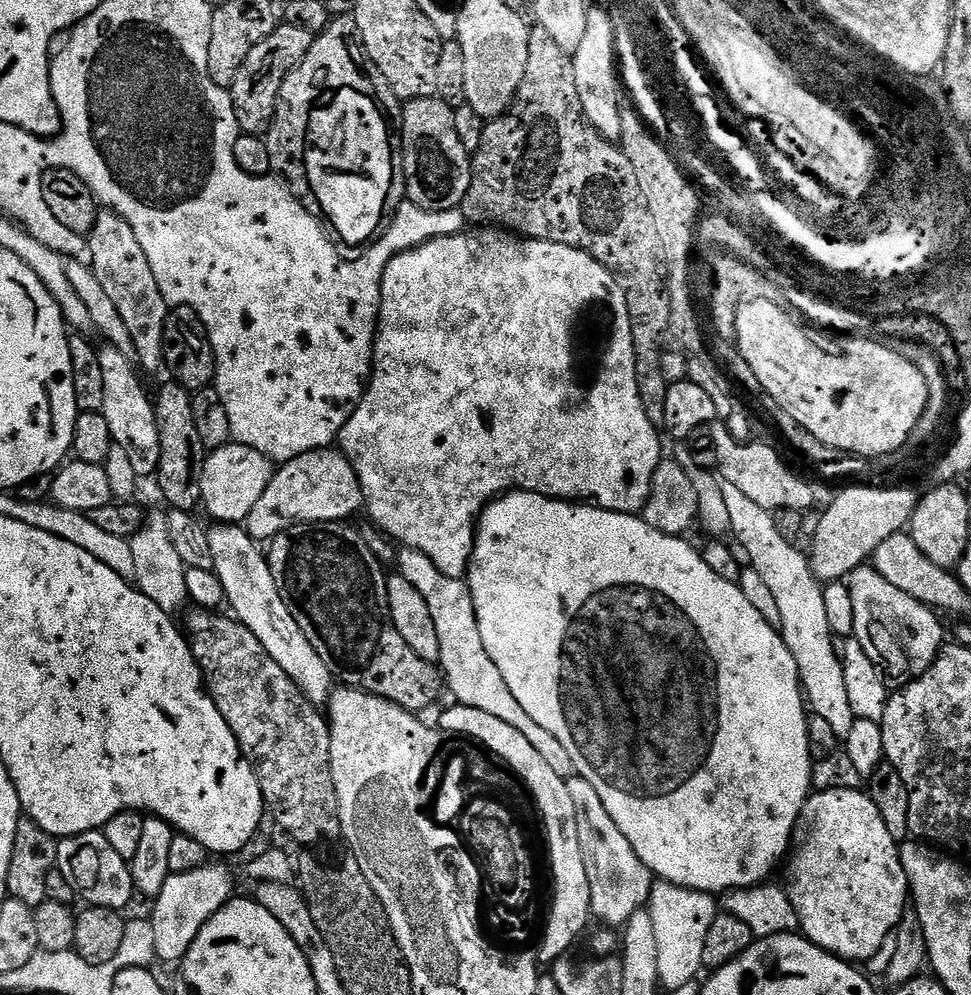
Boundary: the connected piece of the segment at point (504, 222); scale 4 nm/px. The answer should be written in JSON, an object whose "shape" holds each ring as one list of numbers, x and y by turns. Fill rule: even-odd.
{"shape":[[539,26,529,31,526,74,512,105,504,115,483,126,480,145,474,148,472,156,470,190,466,190,462,205,465,221,472,226,499,226,524,238,581,248,616,277,630,314,642,410,646,410,646,418,652,424,663,425,670,381,662,374,662,354,666,348,664,335,665,338,669,335,672,323,670,282,674,278,671,266,674,242,671,240,676,237,670,222,670,186,662,194,648,194,644,190,640,174,621,145,607,140,584,113,569,49,558,46,553,35]]}

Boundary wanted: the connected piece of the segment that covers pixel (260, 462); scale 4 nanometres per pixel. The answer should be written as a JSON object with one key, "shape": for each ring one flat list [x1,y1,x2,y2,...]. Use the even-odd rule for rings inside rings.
{"shape":[[229,442,218,449,209,451,204,458,202,470,202,508,221,524,240,524,254,510,254,502,262,498,262,490,272,480,273,461,258,450]]}

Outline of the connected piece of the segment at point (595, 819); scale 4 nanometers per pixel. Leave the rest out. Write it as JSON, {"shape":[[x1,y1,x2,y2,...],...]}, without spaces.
{"shape":[[575,774,567,777,570,798,574,798,574,814,578,818,578,846,582,846,582,858,590,884,592,916,610,924,623,926,630,917,641,911,648,903,654,877,648,867,634,854,634,846,626,842,626,834,614,826,614,818,606,814,598,790]]}

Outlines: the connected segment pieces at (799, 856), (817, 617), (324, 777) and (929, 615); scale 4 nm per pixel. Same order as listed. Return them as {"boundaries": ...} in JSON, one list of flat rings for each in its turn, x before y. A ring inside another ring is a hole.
{"boundaries":[[[827,788,824,792,813,791,807,802,802,806,800,817,796,823,796,829,792,831,792,843,790,855,787,857,788,884,786,891,790,902,796,911,799,931,811,944,817,944,822,950,826,950,831,956,838,956,849,962,867,962,878,952,882,945,890,939,890,934,895,933,900,920,904,917,906,909,910,904,910,893,908,891,908,879,906,870,900,861,900,849,898,842,890,838,890,830,886,830,886,822,882,822,882,814,878,814,878,806,874,806,871,795,867,791,854,788]],[[717,475,716,481,730,514,731,535,746,546,748,564,755,572,762,574,766,586,770,586,774,594,780,615,778,631,794,654,794,662,798,662,800,686,804,689,807,707,834,729,836,737,848,736,850,726,854,726,857,718,846,695,844,662,832,634,830,618,826,618,824,589,811,570,809,557,803,551,800,553,793,541,782,536,769,509,746,498,746,494,742,494,742,490,738,490,738,486,734,486,734,482,726,477]],[[193,607,191,611,186,627,188,645,200,663,209,696,235,734,240,751,258,778,265,809,270,810,277,826,289,832,300,844,320,844,323,840,337,839,340,836,340,811,330,766,330,736,325,713,304,697,300,687,282,666,278,666,278,662,274,662,274,658,270,658,270,654,266,654,262,642,250,634,247,626,231,615,219,616,221,613,216,610]],[[872,566,856,568,846,577,846,583,854,602,854,638,866,650,866,658,893,685,903,686,919,678,946,643,941,617,928,605,898,590,898,586,890,586]]]}

